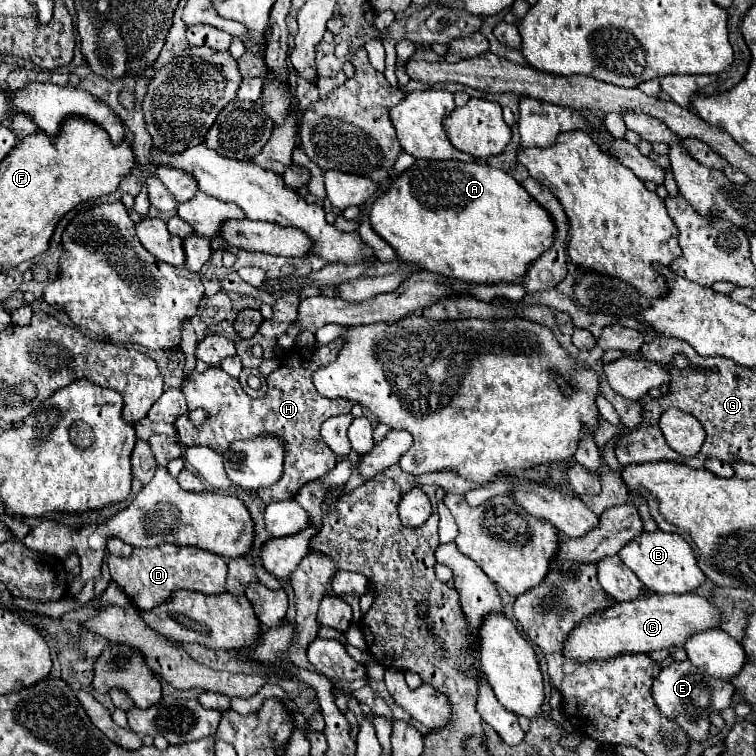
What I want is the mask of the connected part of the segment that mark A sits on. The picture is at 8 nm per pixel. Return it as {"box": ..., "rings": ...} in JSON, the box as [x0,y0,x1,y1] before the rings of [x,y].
{"box":[369,161,555,283],"rings":[[[415,161],[405,173],[393,177],[391,187],[375,199],[369,215],[373,231],[395,249],[399,259],[471,283],[509,283],[523,277],[527,267],[551,247],[555,235],[549,213],[509,173],[481,161]]]}

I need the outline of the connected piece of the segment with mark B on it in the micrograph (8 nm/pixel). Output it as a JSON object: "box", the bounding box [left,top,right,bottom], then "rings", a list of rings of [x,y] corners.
{"box":[619,529,705,595],"rings":[[[661,529],[653,533],[639,533],[633,541],[625,543],[625,547],[619,551],[621,561],[643,581],[647,589],[653,593],[665,595],[665,593],[691,593],[695,587],[699,587],[705,581],[703,571],[695,563],[691,545],[675,533],[665,533]]]}

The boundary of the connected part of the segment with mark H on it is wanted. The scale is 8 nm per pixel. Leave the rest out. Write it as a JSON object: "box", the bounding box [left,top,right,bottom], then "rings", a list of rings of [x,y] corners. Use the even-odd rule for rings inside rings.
{"box":[175,339,353,503],"rings":[[[337,339],[325,347],[319,347],[319,349],[315,349],[315,347],[289,349],[289,353],[285,357],[287,361],[283,361],[279,365],[279,369],[267,377],[269,389],[263,399],[251,399],[243,391],[241,383],[235,377],[227,375],[223,369],[209,367],[203,373],[193,369],[191,375],[183,381],[181,391],[185,395],[189,411],[201,407],[209,413],[209,421],[197,429],[191,425],[187,415],[177,417],[175,429],[177,429],[179,443],[181,445],[205,445],[217,453],[225,453],[225,449],[229,449],[229,445],[237,439],[253,439],[253,437],[273,435],[283,441],[283,449],[285,449],[283,475],[271,487],[259,489],[257,495],[261,495],[261,499],[265,503],[293,499],[305,483],[325,475],[337,463],[335,453],[325,445],[319,429],[321,429],[323,421],[327,421],[333,415],[349,413],[353,405],[351,405],[351,401],[327,399],[327,397],[319,395],[313,385],[313,373],[319,367],[325,367],[331,361],[335,361],[341,345],[343,345],[343,341]]]}

